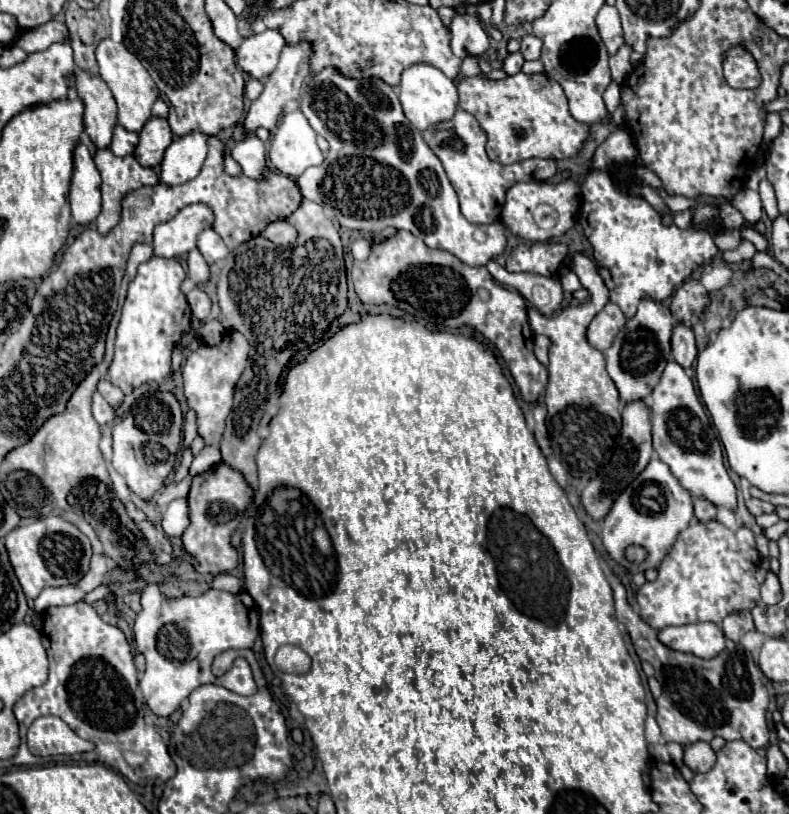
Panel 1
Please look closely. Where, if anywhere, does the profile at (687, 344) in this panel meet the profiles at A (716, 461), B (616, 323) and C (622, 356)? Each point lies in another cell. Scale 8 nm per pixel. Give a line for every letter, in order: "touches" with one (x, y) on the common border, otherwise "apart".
A: touches (679, 364)
B: apart
C: touches (670, 342)

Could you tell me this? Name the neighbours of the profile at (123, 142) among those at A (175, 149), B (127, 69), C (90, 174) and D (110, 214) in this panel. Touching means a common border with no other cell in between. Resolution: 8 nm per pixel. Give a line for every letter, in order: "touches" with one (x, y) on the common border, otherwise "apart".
A: apart
B: touches (127, 129)
C: apart
D: touches (119, 156)

